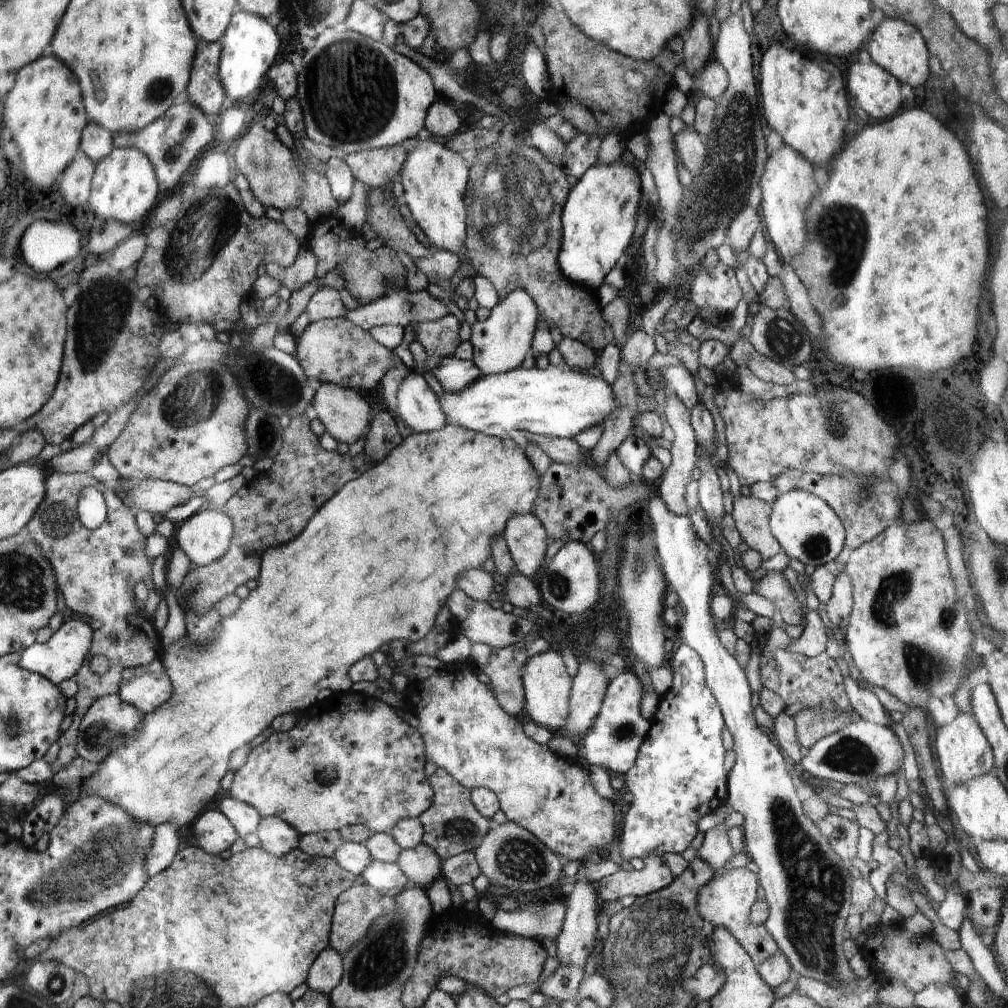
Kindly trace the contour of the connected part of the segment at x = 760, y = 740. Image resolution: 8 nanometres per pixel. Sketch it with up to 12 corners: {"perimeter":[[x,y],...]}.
{"perimeter":[[641,510],[683,642],[733,738],[766,930],[792,972],[848,987],[851,877],[804,813],[710,612],[717,572],[690,516]]}

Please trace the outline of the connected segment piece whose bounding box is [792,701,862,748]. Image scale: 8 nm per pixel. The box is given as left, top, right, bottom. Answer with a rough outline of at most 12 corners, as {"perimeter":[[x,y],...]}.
{"perimeter":[[830,701],[792,717],[798,742],[812,748],[821,738],[862,719]]}

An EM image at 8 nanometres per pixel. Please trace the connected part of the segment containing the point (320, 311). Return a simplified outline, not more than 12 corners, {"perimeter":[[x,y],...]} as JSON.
{"perimeter":[[324,285],[305,312],[310,322],[346,316],[339,290]]}

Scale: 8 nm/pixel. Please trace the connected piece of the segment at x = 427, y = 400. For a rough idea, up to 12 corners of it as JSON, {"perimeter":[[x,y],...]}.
{"perimeter":[[418,371],[400,381],[396,412],[414,433],[448,424]]}

